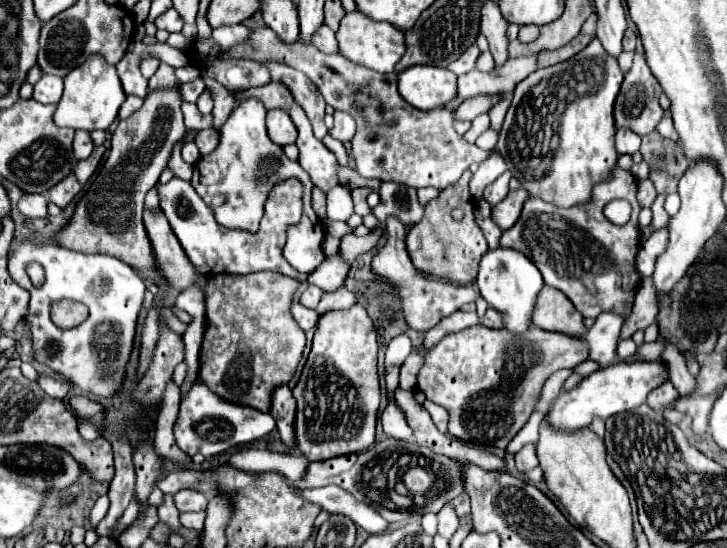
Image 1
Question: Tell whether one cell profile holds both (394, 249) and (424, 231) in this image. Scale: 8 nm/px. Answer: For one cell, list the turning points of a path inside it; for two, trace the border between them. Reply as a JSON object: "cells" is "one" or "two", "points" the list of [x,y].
{"cells":"two","points":[[408,228],[407,235],[405,236],[405,244],[410,259],[414,264],[414,267],[417,268],[417,270],[419,271]]}

